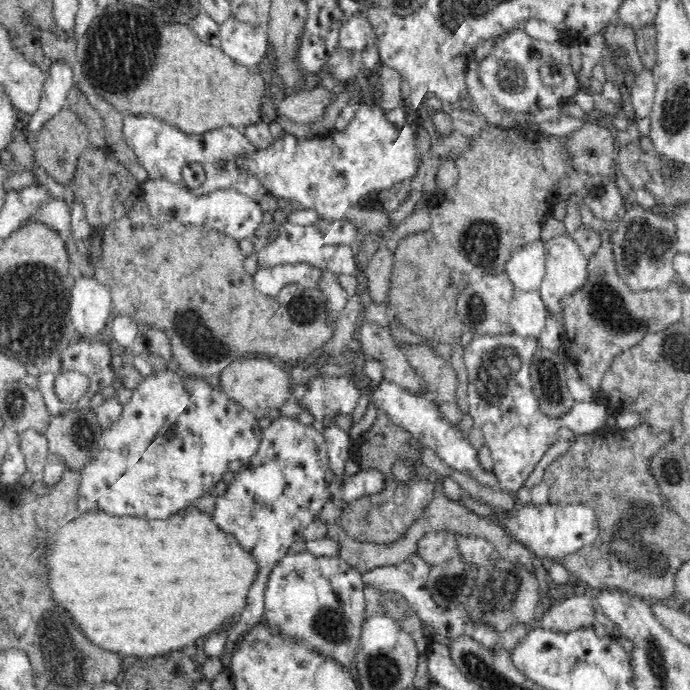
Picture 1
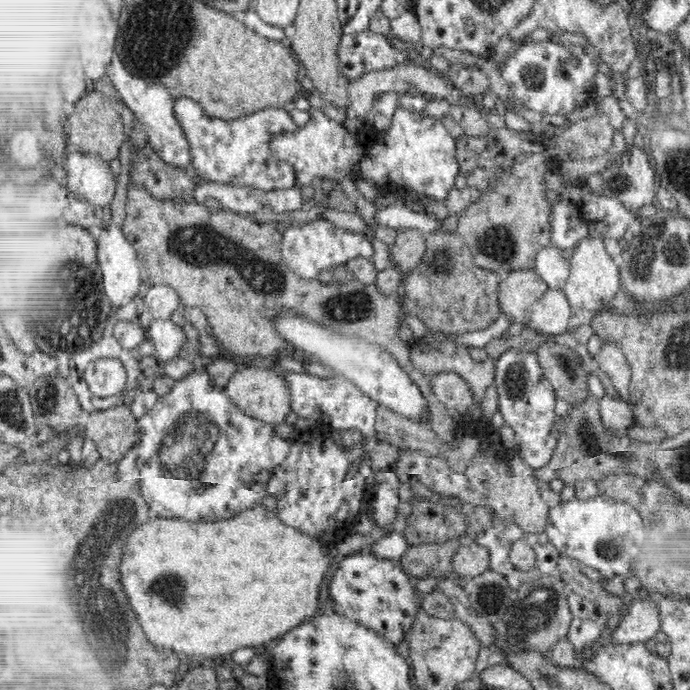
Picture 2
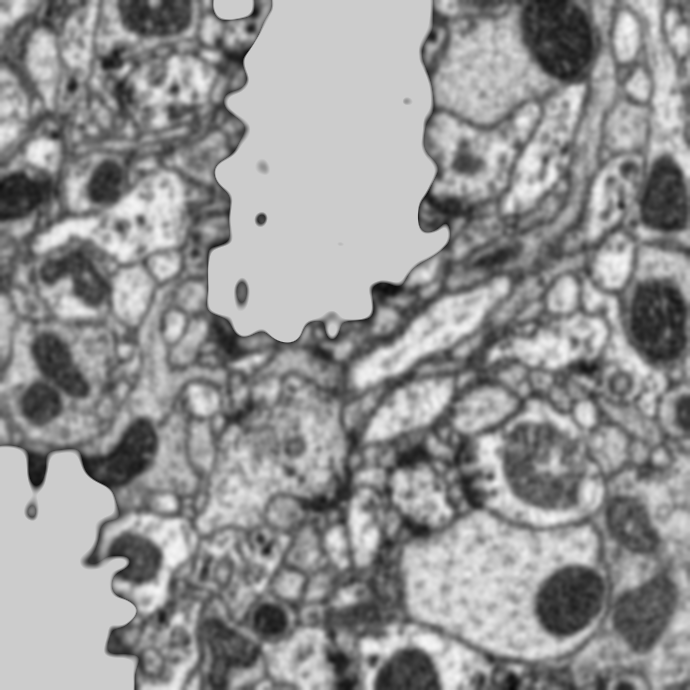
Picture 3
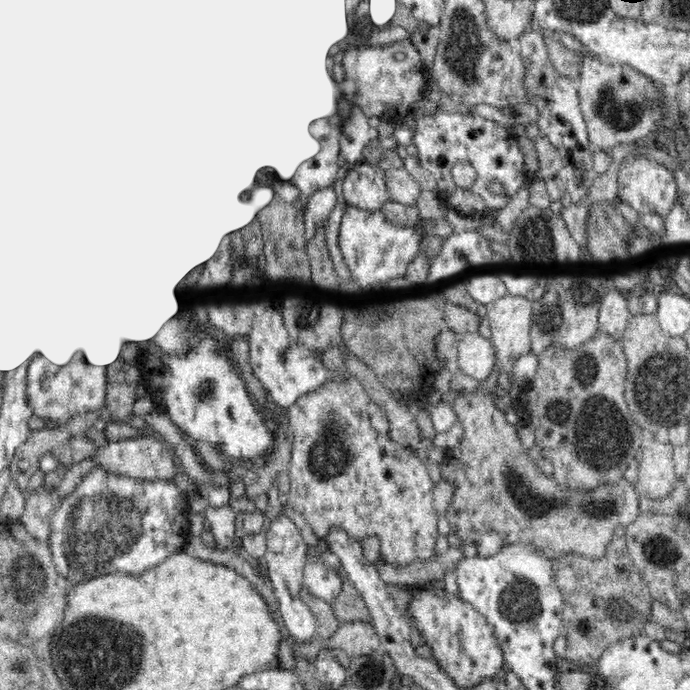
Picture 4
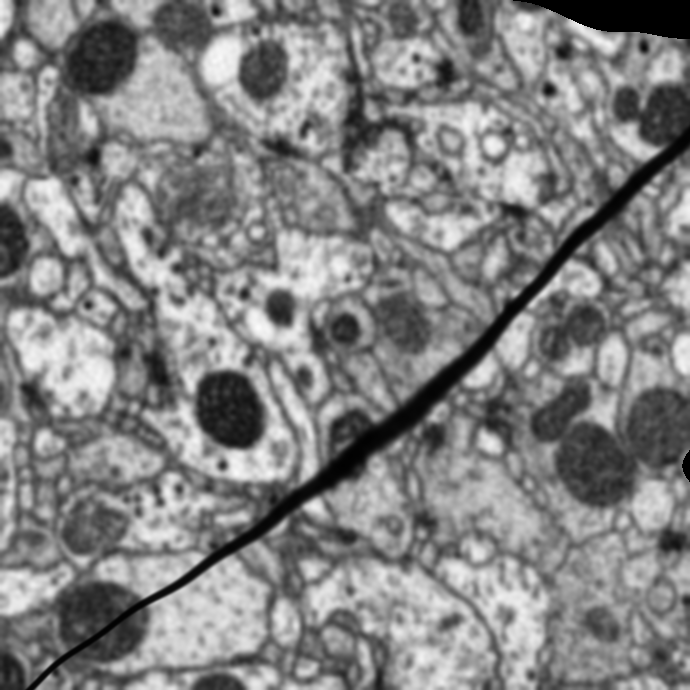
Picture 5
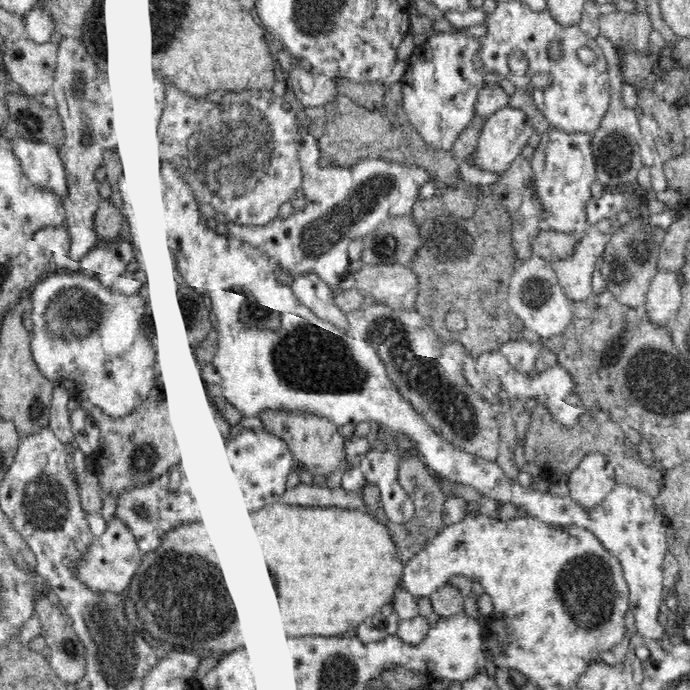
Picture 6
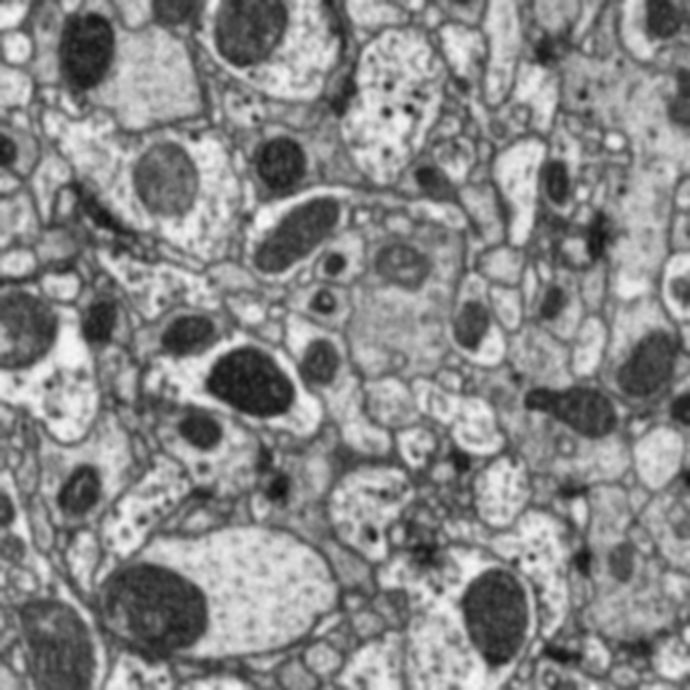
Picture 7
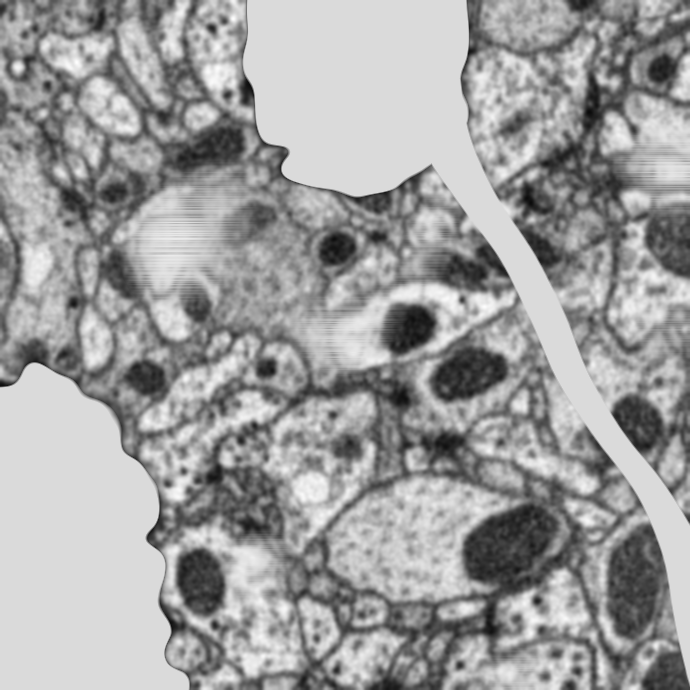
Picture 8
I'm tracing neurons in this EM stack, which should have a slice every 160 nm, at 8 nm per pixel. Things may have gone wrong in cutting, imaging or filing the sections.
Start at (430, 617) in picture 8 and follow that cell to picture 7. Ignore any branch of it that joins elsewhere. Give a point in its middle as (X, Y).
(291, 674)

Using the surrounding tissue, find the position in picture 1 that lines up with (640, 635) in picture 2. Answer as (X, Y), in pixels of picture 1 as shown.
(588, 638)

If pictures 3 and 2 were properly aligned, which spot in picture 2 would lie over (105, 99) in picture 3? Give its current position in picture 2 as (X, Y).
(614, 88)

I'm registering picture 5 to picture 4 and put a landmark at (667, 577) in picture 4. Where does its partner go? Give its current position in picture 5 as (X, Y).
(657, 601)

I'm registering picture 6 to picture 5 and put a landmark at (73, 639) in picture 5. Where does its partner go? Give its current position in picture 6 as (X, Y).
(140, 615)

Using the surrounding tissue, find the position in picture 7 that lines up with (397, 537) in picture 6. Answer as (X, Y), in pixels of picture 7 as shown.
(316, 556)

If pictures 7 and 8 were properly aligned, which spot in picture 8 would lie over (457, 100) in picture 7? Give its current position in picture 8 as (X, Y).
(188, 63)

